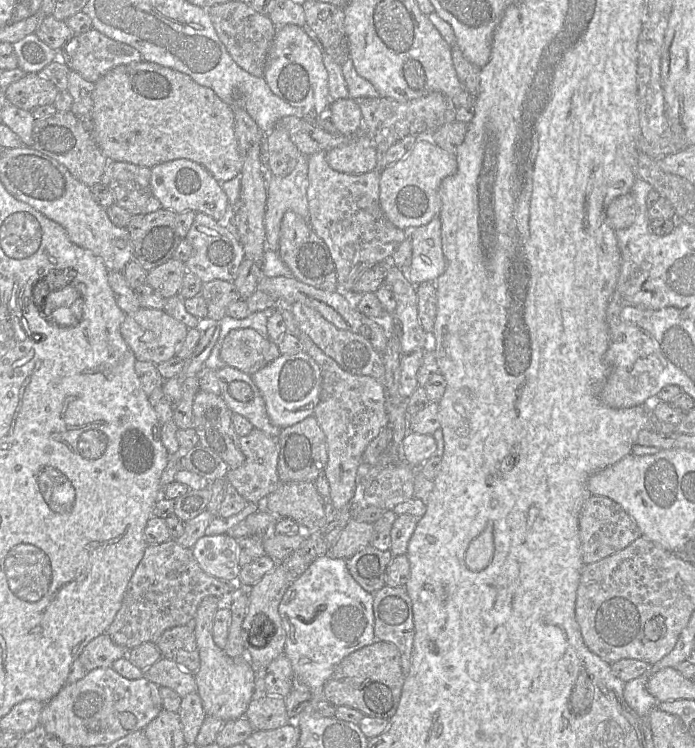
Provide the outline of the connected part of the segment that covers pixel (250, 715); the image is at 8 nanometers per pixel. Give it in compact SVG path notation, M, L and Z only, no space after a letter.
M258 694L253 698L253 700L250 702L248 709L245 713L245 716L249 722L251 723L252 727L254 728L254 731L256 730L274 730L277 728L280 728L284 725L286 725L289 722L295 722L295 721L290 721L289 716L287 714L287 709L286 709L286 701L284 697L281 696L269 696L264 694Z

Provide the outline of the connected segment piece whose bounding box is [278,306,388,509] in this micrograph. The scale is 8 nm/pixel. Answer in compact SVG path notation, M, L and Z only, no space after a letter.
M278 307L287 332L296 335L302 341L304 351L321 370L321 391L313 415L323 430L327 442L328 461L323 474L330 485L328 503L334 509L341 509L357 500L363 453L368 444L388 425L385 387L371 376L354 375L343 370L334 359L326 355L301 332L290 307Z

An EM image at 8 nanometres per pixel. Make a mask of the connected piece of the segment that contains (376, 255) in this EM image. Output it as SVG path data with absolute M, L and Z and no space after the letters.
M320 151L308 156L308 181L308 223L314 233L328 246L335 265L339 289L351 295L358 277L370 267L390 260L408 237L407 232L392 224L381 209L380 170L363 174L341 173L328 165L326 151Z

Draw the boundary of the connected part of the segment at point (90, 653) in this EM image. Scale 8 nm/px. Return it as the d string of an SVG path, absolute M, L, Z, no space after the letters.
M107 634L91 640L81 651L78 660L87 672L98 668L109 668L112 664L128 655L130 649L115 644Z

